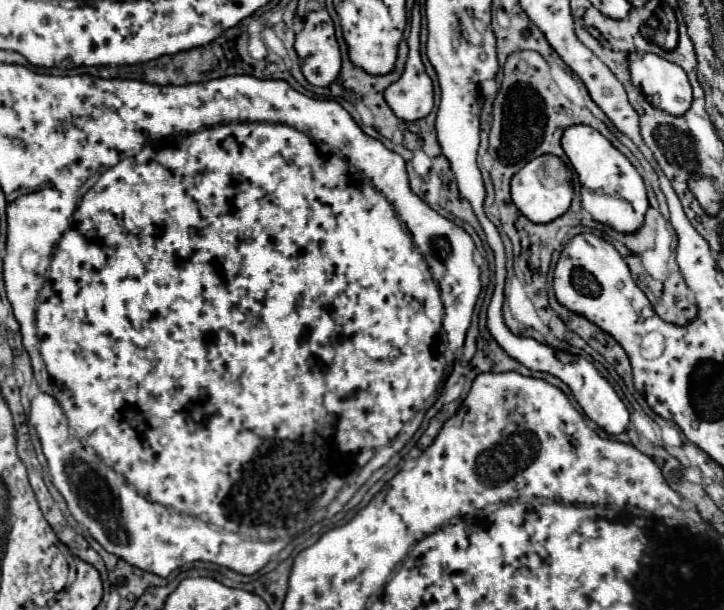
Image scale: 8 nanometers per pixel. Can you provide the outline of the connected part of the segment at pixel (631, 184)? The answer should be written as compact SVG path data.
M586 124L568 126L562 134L562 148L580 178L582 208L596 222L612 226L618 232L634 232L634 228L642 224L642 216L648 208L648 198L642 176L636 172L630 160L618 148L614 148L608 138Z

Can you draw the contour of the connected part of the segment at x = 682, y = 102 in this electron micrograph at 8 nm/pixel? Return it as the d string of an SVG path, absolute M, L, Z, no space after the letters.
M630 52L628 54L628 72L632 78L632 84L638 86L650 104L654 104L658 110L670 112L670 114L684 114L692 104L692 88L688 82L686 72L676 66L674 62L668 62L666 58L654 54L654 52Z

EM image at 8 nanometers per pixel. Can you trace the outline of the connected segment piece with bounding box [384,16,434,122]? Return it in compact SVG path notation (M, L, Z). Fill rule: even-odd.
M412 16L408 34L408 60L402 76L386 88L384 98L392 112L406 122L420 120L434 108L434 88L420 60L420 18Z

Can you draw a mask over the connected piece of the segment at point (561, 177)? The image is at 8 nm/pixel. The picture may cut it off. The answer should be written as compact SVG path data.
M550 154L538 156L514 174L512 202L528 220L532 220L536 224L552 222L570 208L572 194L574 194L570 178L572 178L572 170L558 156L550 156Z

